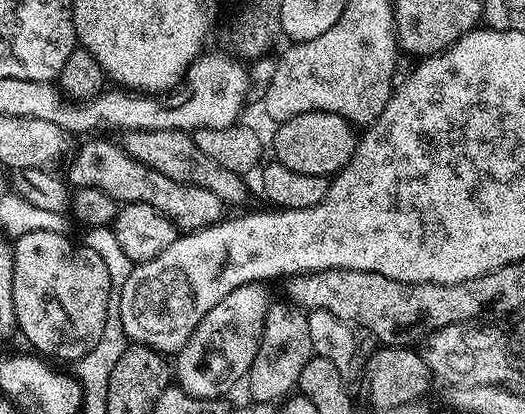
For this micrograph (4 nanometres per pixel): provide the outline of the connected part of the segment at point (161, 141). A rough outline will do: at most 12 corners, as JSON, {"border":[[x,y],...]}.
{"border":[[185,129],[125,134],[148,167],[204,187],[227,206],[246,197],[239,174],[208,159]]}

